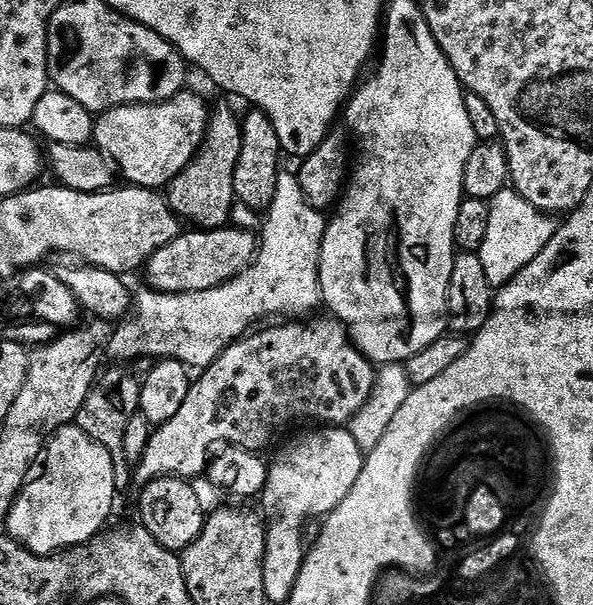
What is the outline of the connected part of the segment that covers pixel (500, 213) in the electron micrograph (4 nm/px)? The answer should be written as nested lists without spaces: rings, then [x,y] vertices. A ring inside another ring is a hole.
[[[511,187],[501,190],[496,197],[491,198],[489,204],[489,231],[485,234],[485,243],[481,243],[478,254],[491,286],[506,287],[522,274],[526,265],[541,255],[549,239],[553,239],[557,221],[552,214],[533,207],[533,203],[529,203]]]

